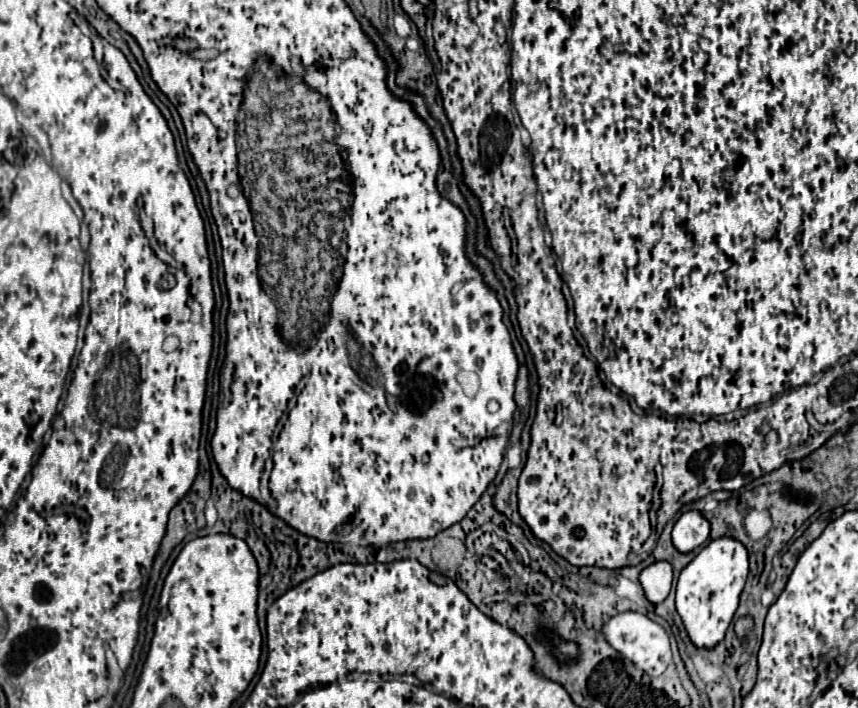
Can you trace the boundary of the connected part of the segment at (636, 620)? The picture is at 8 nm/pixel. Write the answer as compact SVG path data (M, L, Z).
M629 611L629 613L621 613L609 619L609 623L605 625L605 639L609 639L609 643L621 655L631 659L639 669L643 669L649 675L661 675L671 663L671 641L669 641L667 631L643 613Z

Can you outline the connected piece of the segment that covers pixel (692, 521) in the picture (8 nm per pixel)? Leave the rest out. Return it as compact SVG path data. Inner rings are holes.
M685 511L673 527L673 545L689 553L709 539L709 521L701 511Z

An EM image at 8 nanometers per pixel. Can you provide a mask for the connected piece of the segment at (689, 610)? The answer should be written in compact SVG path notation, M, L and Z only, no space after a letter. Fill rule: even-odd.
M719 537L705 545L699 555L681 571L677 581L677 611L691 641L697 647L713 647L723 637L739 605L739 595L749 575L749 553L733 537Z

